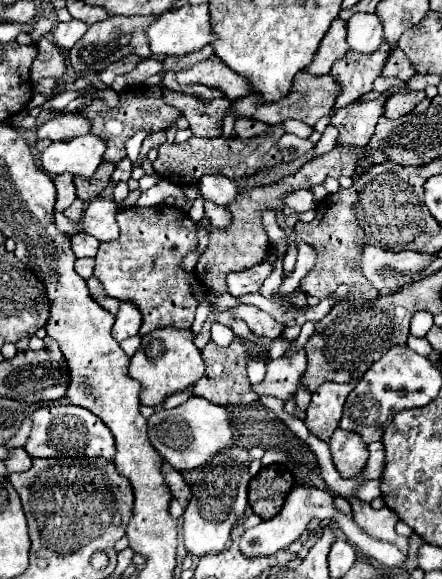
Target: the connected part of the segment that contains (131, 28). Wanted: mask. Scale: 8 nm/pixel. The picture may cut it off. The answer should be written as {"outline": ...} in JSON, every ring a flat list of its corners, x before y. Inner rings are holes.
{"outline":[[110,16,104,22,98,22,88,28,88,32,68,50,66,58,72,64,76,72,82,74,96,74,106,70,108,64,128,56,128,54,138,54,140,58,148,58,152,52,148,48,148,38,144,36,144,28,154,20,154,16]]}

